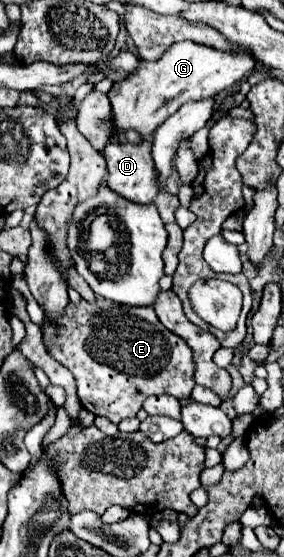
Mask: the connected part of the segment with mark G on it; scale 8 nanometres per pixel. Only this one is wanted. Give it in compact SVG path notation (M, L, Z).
M177 42L157 62L139 62L137 74L125 82L113 84L107 94L113 114L113 142L119 142L127 130L135 130L143 138L149 138L153 130L161 126L161 122L165 122L171 114L175 114L183 104L213 98L215 94L245 78L253 66L255 60L245 50L229 54L195 42Z

